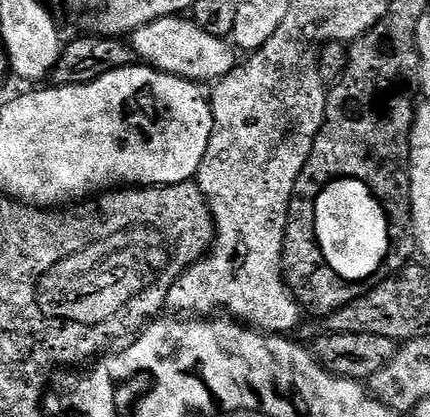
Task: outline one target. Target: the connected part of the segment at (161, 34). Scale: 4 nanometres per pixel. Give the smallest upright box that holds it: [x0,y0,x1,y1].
[131,17,239,85]

